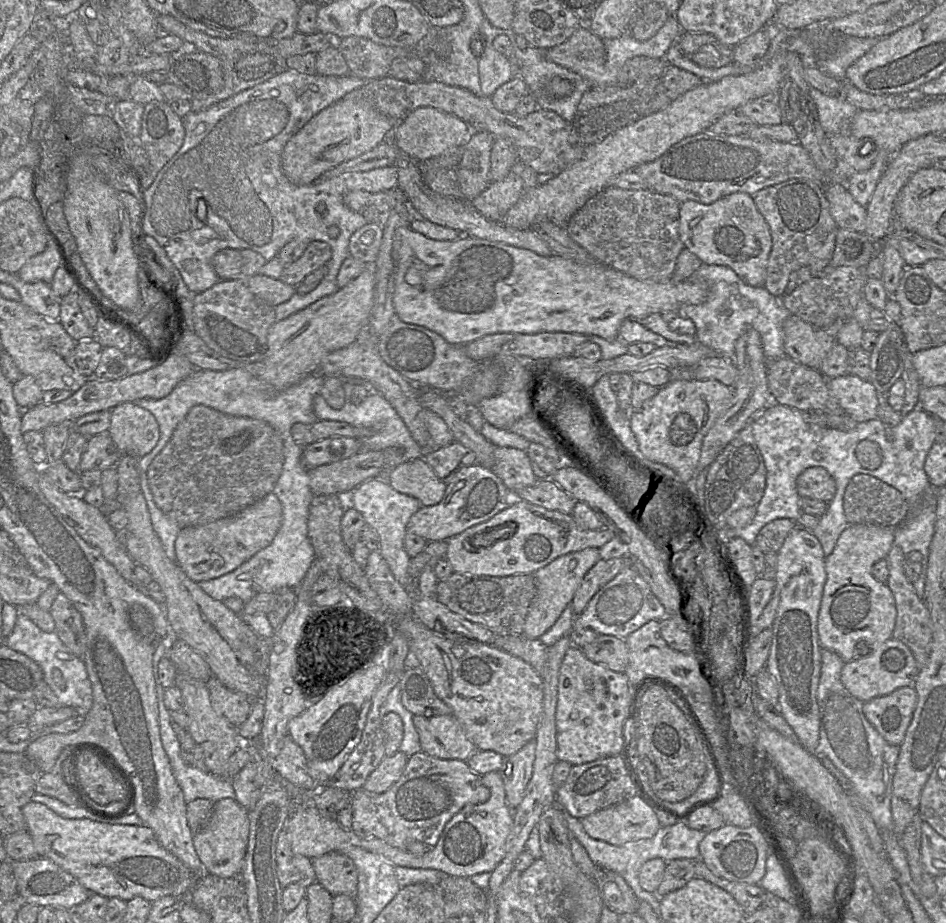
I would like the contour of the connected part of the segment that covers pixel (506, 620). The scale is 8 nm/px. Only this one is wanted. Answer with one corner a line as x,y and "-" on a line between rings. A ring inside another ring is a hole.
453,572
447,578
439,580
436,587
436,598
452,612
495,632
516,635
523,635
528,609
535,594
533,574
486,576

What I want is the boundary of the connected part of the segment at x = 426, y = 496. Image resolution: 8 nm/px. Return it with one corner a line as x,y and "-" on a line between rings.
423,457
397,465
381,479
386,479
391,487
398,492
417,498
425,507
438,504
443,499
447,487
447,484
436,475

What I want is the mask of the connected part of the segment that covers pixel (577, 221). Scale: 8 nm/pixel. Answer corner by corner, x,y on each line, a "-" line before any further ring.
609,187
590,198
565,225
569,237
597,263
641,281
666,282
684,249
678,234
679,206
673,197
649,190

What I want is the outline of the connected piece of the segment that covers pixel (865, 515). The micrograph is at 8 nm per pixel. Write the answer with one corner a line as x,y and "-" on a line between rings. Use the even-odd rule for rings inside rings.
867,474
853,476
843,498
843,509
849,524
897,527
903,523
909,507
909,502
896,488

